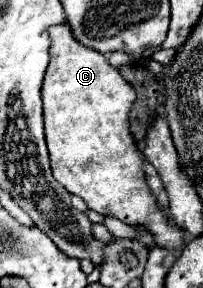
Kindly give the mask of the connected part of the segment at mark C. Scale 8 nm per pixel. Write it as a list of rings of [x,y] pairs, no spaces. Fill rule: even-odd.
[[[60,23],[48,29],[50,35],[50,63],[42,83],[42,103],[44,103],[44,133],[50,153],[50,165],[54,179],[66,187],[72,195],[78,195],[86,201],[90,209],[100,215],[112,215],[128,225],[144,225],[152,231],[156,245],[164,249],[182,247],[184,233],[168,223],[168,217],[158,209],[156,199],[152,197],[144,171],[142,171],[142,155],[130,135],[128,129],[128,111],[136,99],[130,83],[122,79],[118,69],[110,67],[108,59],[92,49],[80,45],[72,33],[68,23]]]

